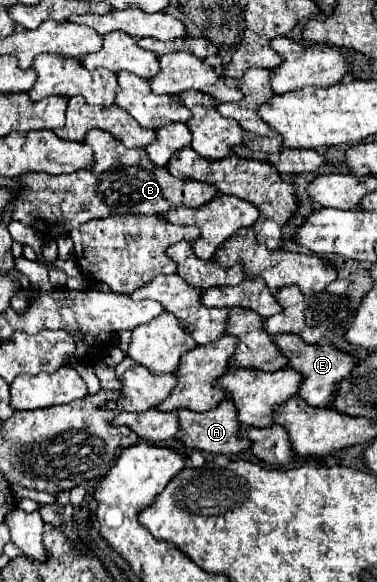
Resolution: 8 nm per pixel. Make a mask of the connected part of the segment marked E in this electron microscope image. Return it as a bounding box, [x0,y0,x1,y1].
[274,333,356,407]

